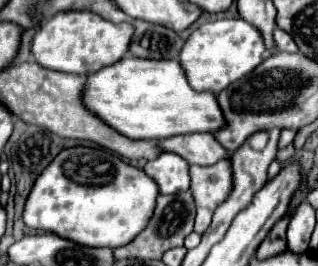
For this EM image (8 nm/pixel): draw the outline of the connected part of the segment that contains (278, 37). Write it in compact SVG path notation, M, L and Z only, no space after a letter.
M280 28L274 30L274 42L276 42L276 48L282 50L282 52L298 52L298 46L296 46L294 40L290 38L290 34L286 34L286 32L280 30Z

